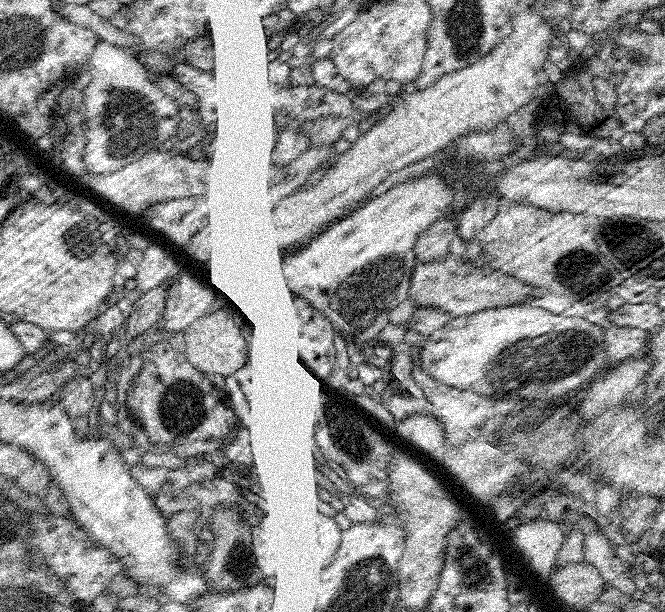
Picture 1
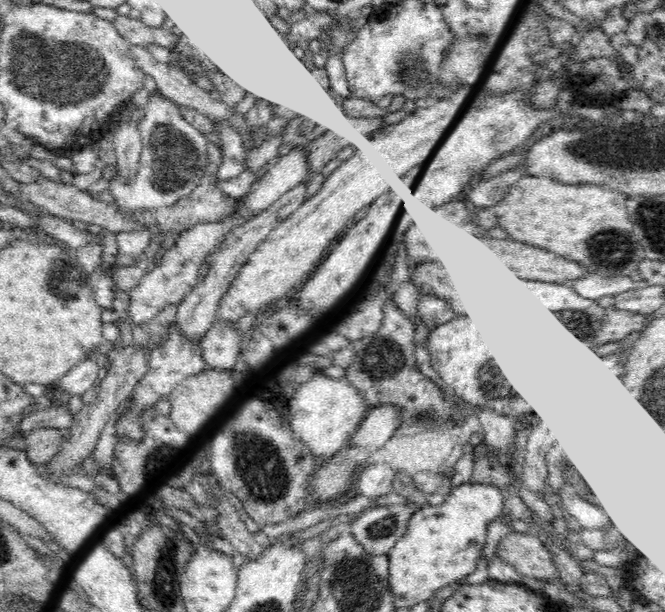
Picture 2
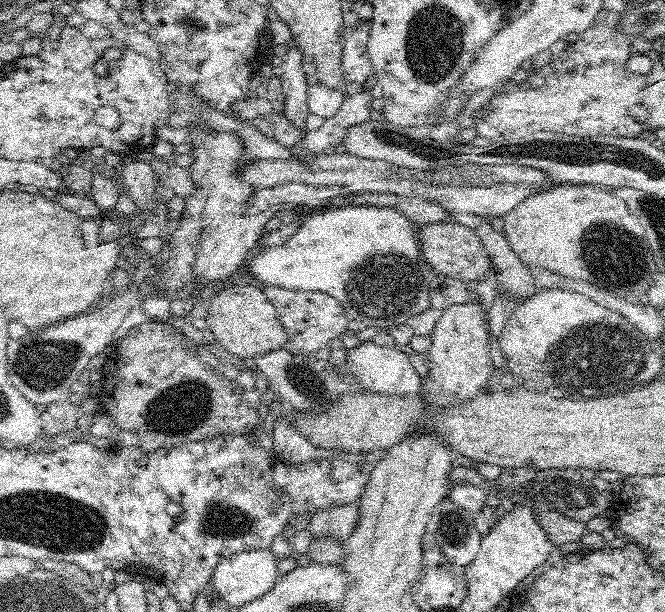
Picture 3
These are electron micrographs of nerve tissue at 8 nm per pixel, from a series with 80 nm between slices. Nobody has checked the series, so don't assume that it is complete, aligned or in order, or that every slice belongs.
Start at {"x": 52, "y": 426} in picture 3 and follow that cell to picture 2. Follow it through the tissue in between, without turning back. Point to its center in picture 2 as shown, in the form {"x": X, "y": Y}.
{"x": 43, "y": 446}

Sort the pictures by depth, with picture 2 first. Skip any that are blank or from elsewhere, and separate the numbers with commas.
2, 1, 3

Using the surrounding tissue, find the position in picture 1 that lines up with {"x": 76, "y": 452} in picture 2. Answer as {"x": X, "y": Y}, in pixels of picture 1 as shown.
{"x": 107, "y": 396}

